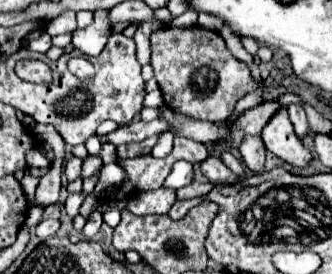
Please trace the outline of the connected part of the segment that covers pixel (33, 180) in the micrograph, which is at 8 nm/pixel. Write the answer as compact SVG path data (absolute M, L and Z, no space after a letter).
M26 174L20 184L22 184L22 190L24 190L26 198L28 198L28 200L34 200L34 190L36 190L36 186L38 186L38 178L32 176L32 174Z

